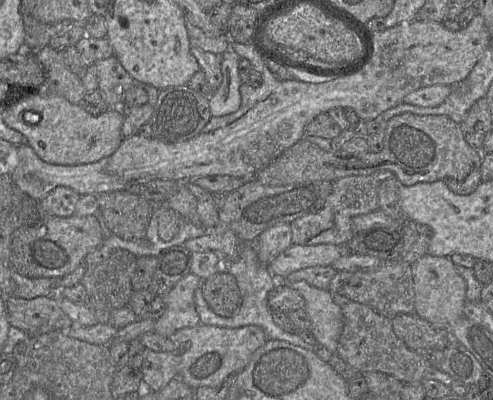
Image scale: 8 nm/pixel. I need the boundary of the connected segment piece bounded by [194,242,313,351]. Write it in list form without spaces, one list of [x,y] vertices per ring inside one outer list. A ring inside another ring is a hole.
[[[255,242],[241,243],[239,245],[238,255],[232,260],[223,261],[222,269],[235,277],[242,297],[241,306],[231,317],[219,316],[211,310],[202,295],[201,288],[199,288],[196,290],[194,297],[196,310],[200,319],[199,325],[209,325],[224,328],[240,328],[254,325],[260,327],[266,334],[266,337],[270,340],[286,341],[292,345],[312,351],[313,345],[306,343],[297,334],[291,334],[283,331],[274,323],[271,316],[271,308],[267,302],[267,296],[269,292],[277,286],[279,280],[270,273],[267,265],[264,265],[259,261],[255,249]]]

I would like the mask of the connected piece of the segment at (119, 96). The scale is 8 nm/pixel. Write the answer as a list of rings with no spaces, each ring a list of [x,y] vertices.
[[[115,56],[92,63],[98,77],[98,91],[109,109],[119,109],[124,103],[125,92],[136,82]]]

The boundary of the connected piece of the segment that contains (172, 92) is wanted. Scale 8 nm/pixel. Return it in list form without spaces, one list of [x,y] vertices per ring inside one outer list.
[[[187,85],[170,87],[160,90],[150,121],[140,127],[137,135],[168,143],[182,142],[200,134],[211,117],[209,97],[193,91]]]

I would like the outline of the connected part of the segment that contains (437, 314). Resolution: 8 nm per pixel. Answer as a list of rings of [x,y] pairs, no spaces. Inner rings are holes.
[[[425,254],[411,265],[414,287],[414,314],[434,326],[449,330],[463,315],[467,286],[449,257]]]

